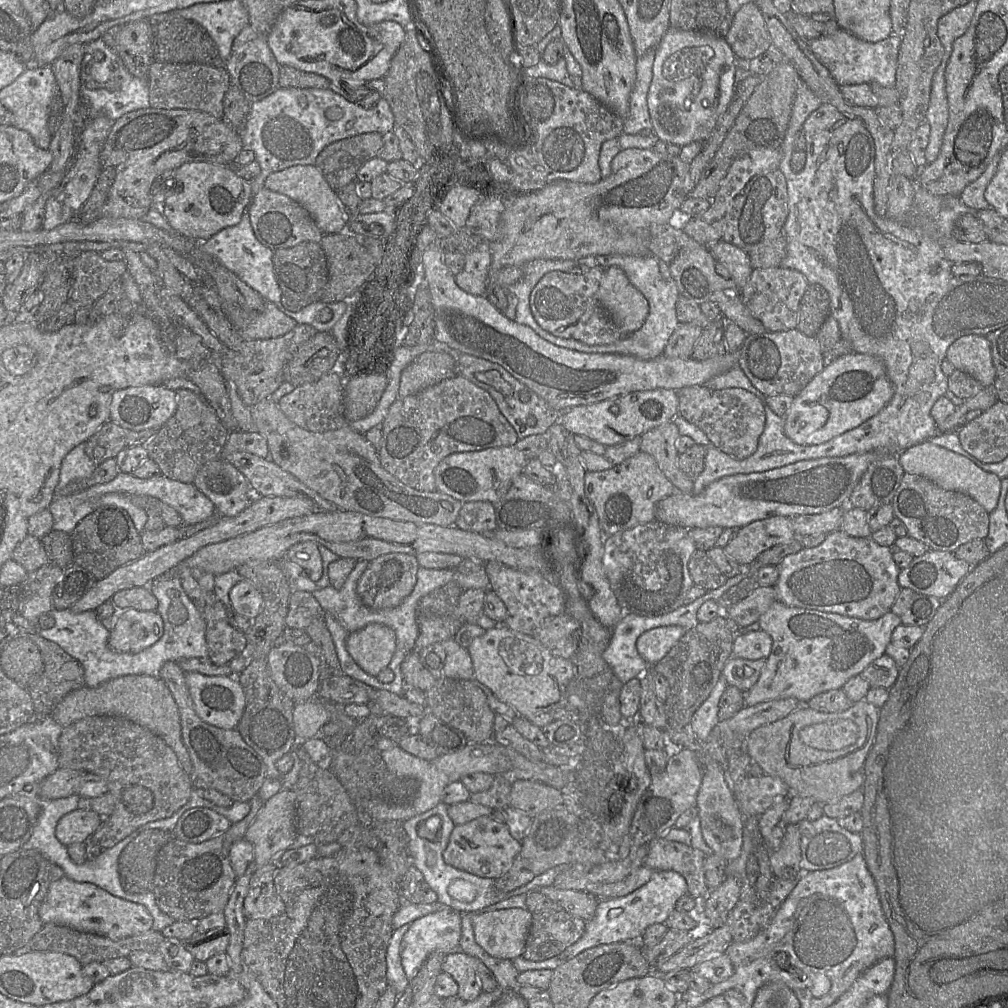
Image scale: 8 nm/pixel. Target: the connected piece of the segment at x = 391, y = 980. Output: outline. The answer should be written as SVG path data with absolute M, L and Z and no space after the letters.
M410 924L393 931L386 951L386 979L388 986L396 990L400 996L409 987L401 961L401 944Z

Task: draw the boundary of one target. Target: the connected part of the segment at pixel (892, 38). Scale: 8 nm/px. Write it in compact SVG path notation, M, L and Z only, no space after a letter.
M838 29L832 34L808 40L806 43L808 49L829 70L839 86L877 82L884 87L895 87L901 35L891 32L883 40L870 42L849 31Z

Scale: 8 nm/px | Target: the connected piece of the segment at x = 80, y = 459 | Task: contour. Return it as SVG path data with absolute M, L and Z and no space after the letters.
M86 442L80 443L64 457L60 468L57 494L72 494L68 492L70 484L86 481L92 476L97 465L87 455L85 446Z

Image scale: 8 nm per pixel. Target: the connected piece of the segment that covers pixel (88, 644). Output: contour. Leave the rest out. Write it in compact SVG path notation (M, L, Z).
M164 574L154 579L148 588L158 601L156 611L162 617L164 631L156 643L138 653L119 653L111 650L108 645L110 631L100 623L94 611L74 613L70 609L52 609L50 613L55 621L54 626L41 629L38 634L59 645L82 665L87 687L97 687L111 679L127 675L159 677L160 670L167 661L207 657L205 619L185 593L179 577L176 574Z

